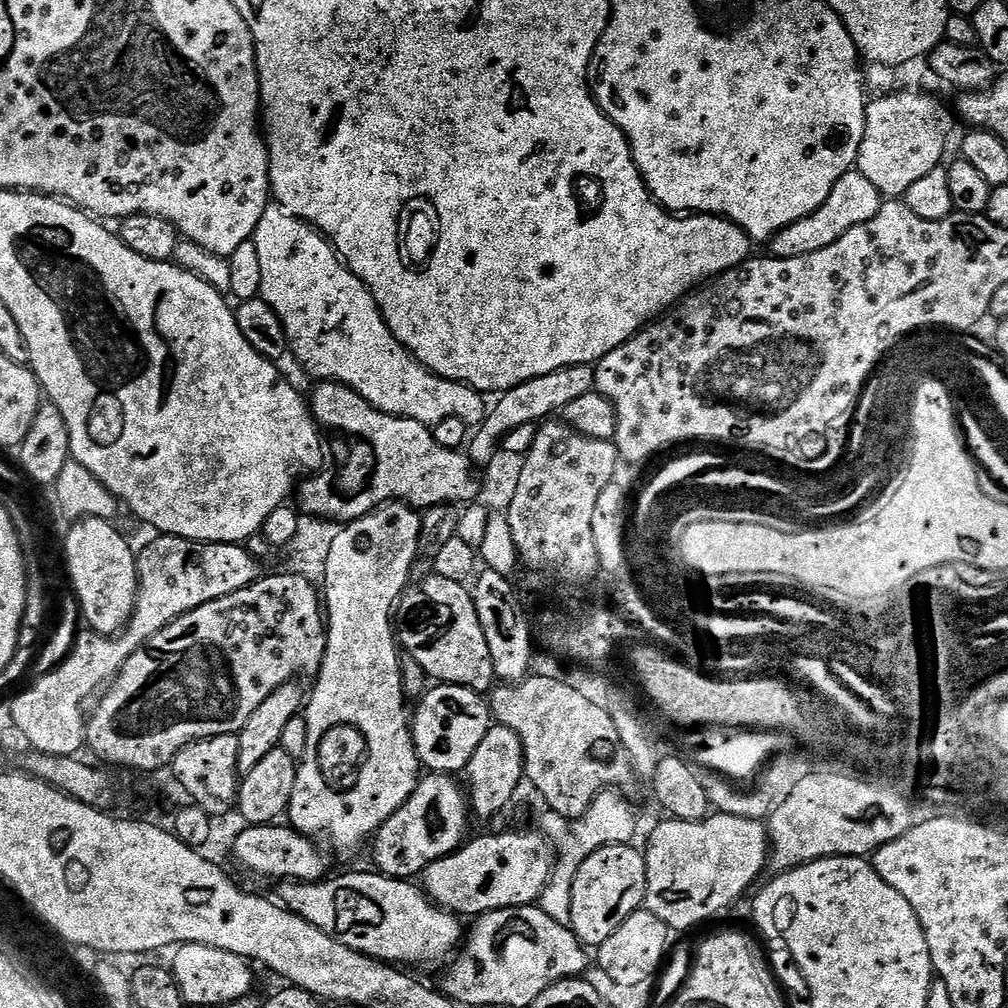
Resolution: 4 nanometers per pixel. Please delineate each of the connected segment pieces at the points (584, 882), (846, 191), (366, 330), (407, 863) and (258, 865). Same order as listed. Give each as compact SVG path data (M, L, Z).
M607 844L582 862L570 894L570 927L581 944L592 950L599 949L630 914L645 907L648 883L644 858L645 853L632 844Z
M859 170L842 174L842 178L834 182L834 190L830 198L826 198L823 206L814 210L814 214L786 226L777 236L772 237L771 255L775 259L785 260L802 254L814 254L814 250L826 250L826 246L838 242L838 238L842 238L846 230L854 230L854 226L862 226L870 222L874 214L878 214L881 203L879 190L867 180L866 174L862 174Z
M272 202L262 218L258 218L252 241L258 246L258 267L262 269L259 299L266 301L282 322L291 355L296 355L297 362L310 375L317 376L317 381L344 384L387 416L399 416L429 426L446 418L462 418L462 422L470 426L481 423L482 393L465 384L445 382L408 353L406 346L394 338L390 326L386 326L374 294L349 270L324 233Z
M448 774L425 775L408 801L376 832L371 845L372 856L376 859L375 867L383 875L411 881L419 877L429 864L457 852L465 843L469 835L470 800L461 781L459 784L456 780L459 779Z
M257 824L241 827L236 841L232 844L232 856L248 872L256 876L265 876L275 882L299 880L315 882L325 879L328 860L316 849L317 841L310 836L303 836L291 826L280 828L276 824Z

